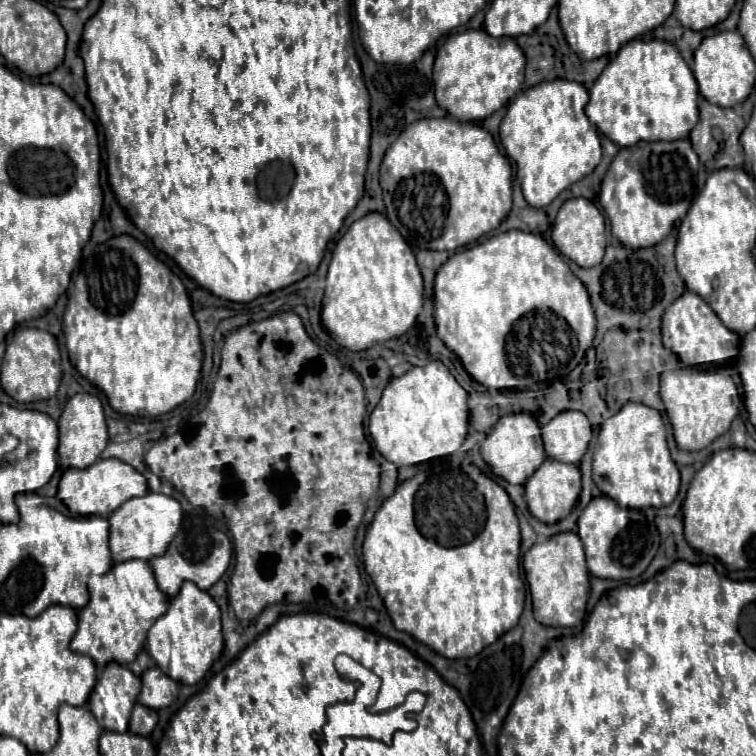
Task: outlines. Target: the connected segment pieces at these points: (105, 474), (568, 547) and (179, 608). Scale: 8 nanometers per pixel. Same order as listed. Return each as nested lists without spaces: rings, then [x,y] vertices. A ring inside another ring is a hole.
[[[98,459],[86,469],[66,469],[58,485],[58,499],[62,499],[62,503],[66,503],[66,507],[70,507],[70,511],[76,515],[110,517],[112,511],[118,509],[124,501],[142,497],[146,493],[146,477],[120,459]]]
[[[572,531],[558,533],[544,543],[532,545],[524,553],[522,565],[532,595],[536,621],[548,627],[578,627],[586,615],[586,601],[590,591],[590,573],[578,535]]]
[[[184,583],[180,593],[170,599],[168,611],[150,627],[146,647],[150,657],[166,675],[184,685],[196,685],[212,663],[220,657],[224,641],[220,631],[220,609],[214,599],[194,583]]]

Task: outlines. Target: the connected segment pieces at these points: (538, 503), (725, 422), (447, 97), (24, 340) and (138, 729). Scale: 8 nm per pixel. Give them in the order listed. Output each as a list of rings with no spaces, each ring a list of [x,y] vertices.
[[[546,459],[542,467],[526,481],[526,503],[530,513],[542,523],[558,523],[570,515],[574,503],[580,495],[580,469],[578,465],[558,463],[554,459]]]
[[[692,367],[664,371],[660,375],[660,397],[674,429],[674,439],[682,451],[702,451],[716,437],[730,429],[741,405],[734,381],[724,373],[706,373]]]
[[[466,29],[454,33],[440,47],[434,61],[436,103],[458,121],[480,123],[508,105],[524,83],[524,53],[514,39],[494,39],[486,31]]]
[[[18,329],[12,343],[6,347],[6,355],[2,359],[2,389],[18,403],[34,403],[54,397],[60,377],[62,367],[56,339],[42,329]]]
[[[136,703],[134,711],[132,711],[132,717],[130,717],[128,731],[134,733],[134,735],[148,737],[152,733],[152,729],[156,727],[156,723],[158,723],[156,711],[150,711],[148,707],[142,707],[140,703]]]

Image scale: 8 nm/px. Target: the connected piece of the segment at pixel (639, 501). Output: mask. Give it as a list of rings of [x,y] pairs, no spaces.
[[[626,403],[602,423],[594,451],[594,483],[604,495],[626,509],[660,509],[674,501],[680,487],[680,473],[670,457],[666,427],[656,409],[642,403]]]

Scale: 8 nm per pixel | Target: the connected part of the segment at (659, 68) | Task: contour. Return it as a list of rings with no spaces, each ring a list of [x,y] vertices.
[[[634,39],[596,79],[586,115],[618,147],[632,147],[638,141],[686,139],[698,123],[698,83],[672,43]]]

